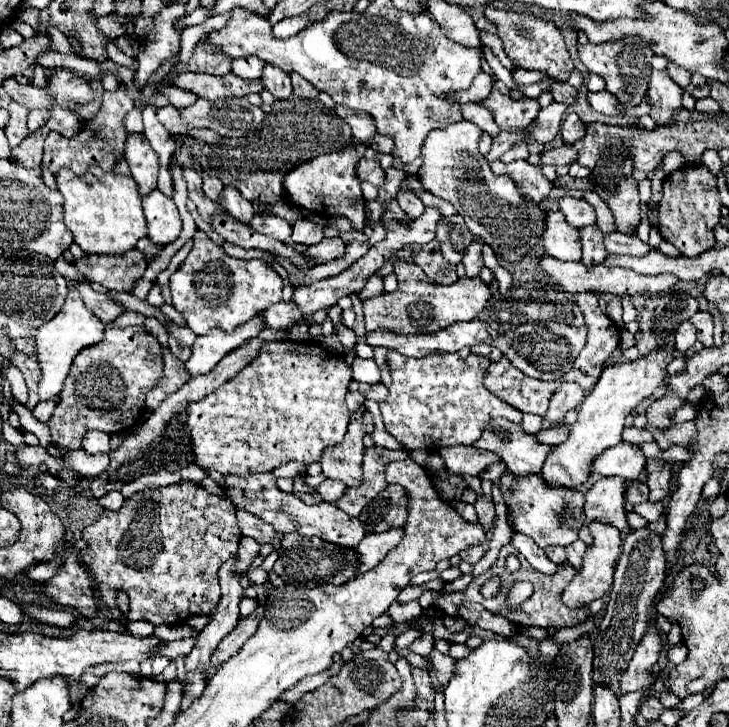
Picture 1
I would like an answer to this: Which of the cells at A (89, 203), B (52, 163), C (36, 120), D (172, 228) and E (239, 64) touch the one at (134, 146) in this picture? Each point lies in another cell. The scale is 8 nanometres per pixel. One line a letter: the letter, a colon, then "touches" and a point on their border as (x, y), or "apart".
A: touches (137, 185)
B: touches (125, 145)
C: apart
D: touches (149, 191)
E: apart

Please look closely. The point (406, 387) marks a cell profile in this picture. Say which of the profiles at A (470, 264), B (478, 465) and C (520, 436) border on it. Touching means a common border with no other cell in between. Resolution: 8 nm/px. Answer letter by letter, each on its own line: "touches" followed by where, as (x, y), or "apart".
A: apart
B: touches (454, 444)
C: touches (490, 420)

